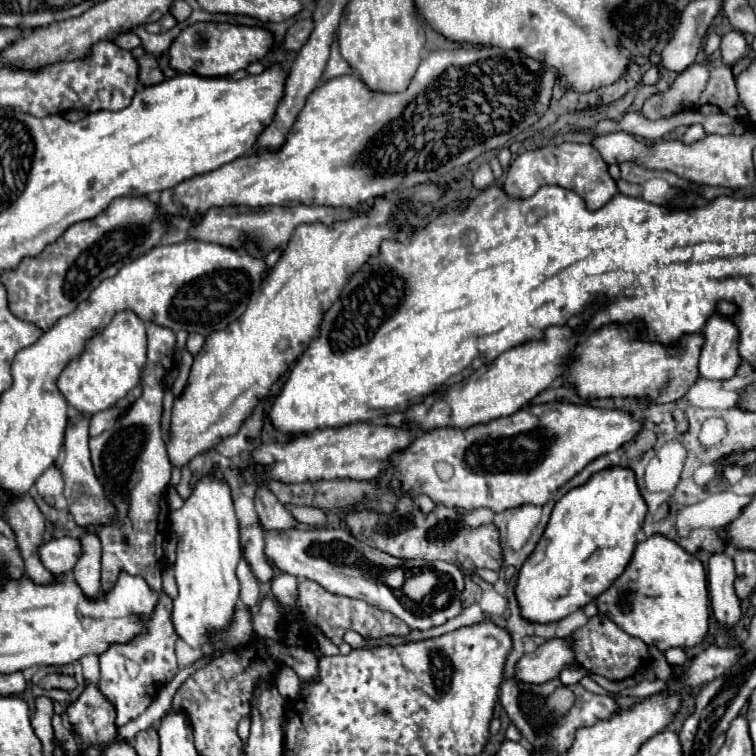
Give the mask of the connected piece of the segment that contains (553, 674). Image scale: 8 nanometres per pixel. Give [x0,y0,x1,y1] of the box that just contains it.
[516,637,576,683]

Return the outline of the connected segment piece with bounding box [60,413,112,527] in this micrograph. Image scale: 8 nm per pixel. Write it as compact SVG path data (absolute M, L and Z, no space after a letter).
M78 413L76 417L72 417L68 421L66 439L64 439L66 459L64 459L62 467L60 467L62 477L64 477L64 495L68 499L70 513L74 517L76 525L80 525L80 527L112 523L112 507L108 507L108 501L104 499L104 491L100 491L100 483L98 483L98 479L96 479L94 471L92 471L92 463L90 463L88 421L90 421L90 417L84 415L84 413Z

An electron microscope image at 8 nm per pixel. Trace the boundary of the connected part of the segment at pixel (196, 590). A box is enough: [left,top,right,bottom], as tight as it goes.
[170,473,242,649]

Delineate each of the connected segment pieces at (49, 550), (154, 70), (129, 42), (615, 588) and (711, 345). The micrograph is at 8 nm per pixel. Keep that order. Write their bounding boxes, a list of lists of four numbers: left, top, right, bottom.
[[38,537,80,575],[138,53,164,87],[114,33,140,51],[596,535,708,651],[700,301,742,379]]

